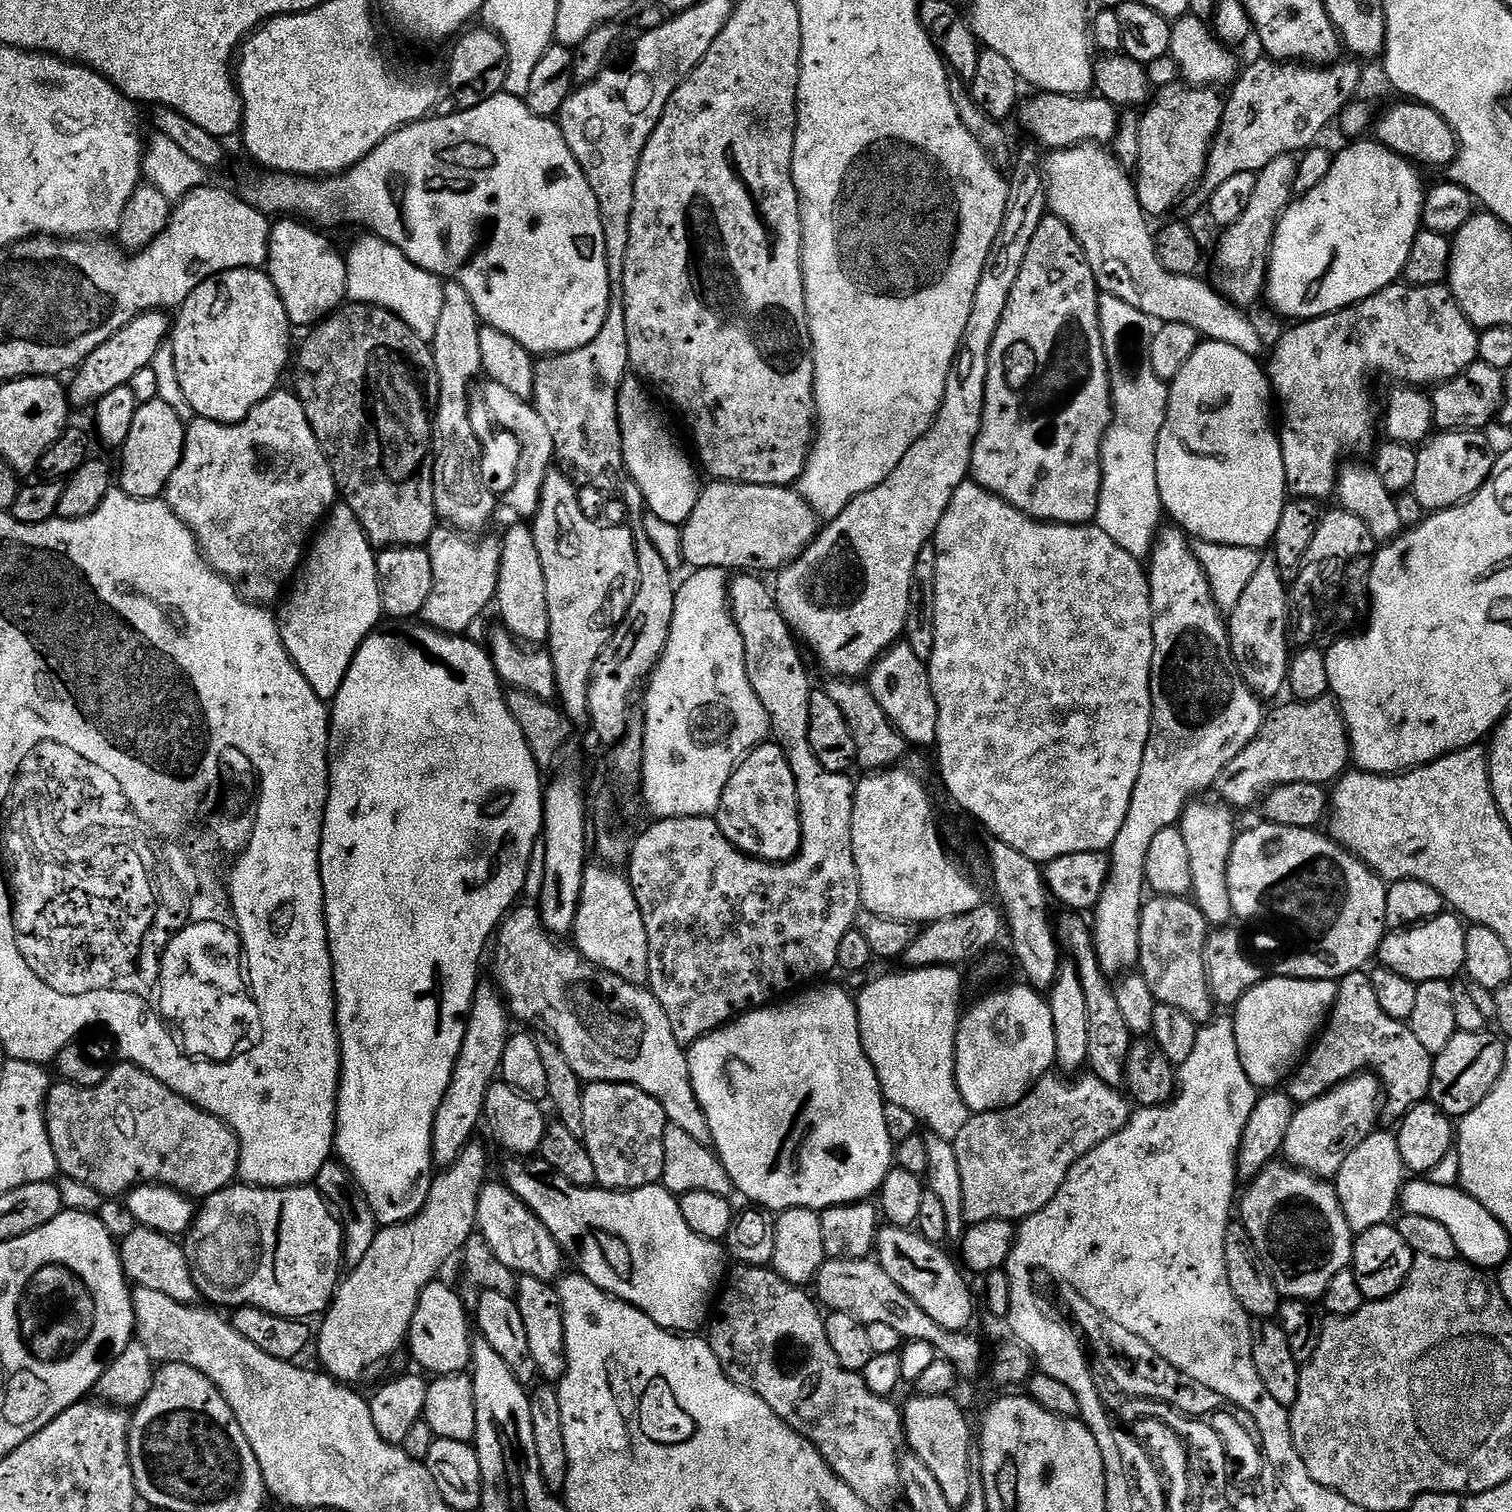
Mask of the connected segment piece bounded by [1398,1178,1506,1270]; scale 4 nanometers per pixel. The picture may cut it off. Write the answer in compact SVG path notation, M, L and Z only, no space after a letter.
M1412 1178L1401 1188L1398 1204L1407 1214L1418 1214L1446 1226L1446 1230L1450 1230L1450 1235L1454 1237L1457 1257L1464 1263L1481 1270L1499 1270L1503 1267L1506 1259L1504 1227L1493 1216L1487 1215L1484 1207L1470 1198L1463 1188L1457 1185L1434 1185L1428 1178Z

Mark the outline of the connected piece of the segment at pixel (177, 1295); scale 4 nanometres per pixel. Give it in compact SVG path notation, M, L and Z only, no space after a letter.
M136 1226L133 1229L133 1232L118 1244L124 1275L136 1288L158 1290L158 1294L166 1294L166 1298L174 1298L174 1302L195 1305L201 1295L183 1247L173 1237L163 1236L152 1228Z

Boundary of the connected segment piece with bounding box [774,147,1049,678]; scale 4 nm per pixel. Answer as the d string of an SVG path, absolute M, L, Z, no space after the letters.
M1032 148L1026 149L1017 158L1016 169L1008 180L1006 214L1002 218L998 238L994 238L990 254L986 254L986 266L982 266L982 278L978 278L978 290L974 290L970 322L966 322L966 334L962 334L960 349L956 351L956 361L952 363L946 382L944 405L936 415L936 421L922 438L918 438L918 442L914 442L914 446L910 446L910 450L906 450L906 458L902 458L902 462L894 466L894 474L890 474L890 478L874 486L874 490L858 494L838 518L827 521L819 529L808 549L793 564L781 568L775 577L777 610L784 615L793 633L802 641L803 647L807 651L809 648L816 655L817 662L829 672L829 677L863 677L872 665L905 635L912 575L918 554L922 554L922 550L929 547L930 541L935 537L938 522L942 520L950 498L954 498L954 490L958 490L958 486L969 479L972 445L980 432L984 413L990 346L994 342L994 334L998 334L998 322L1002 322L1006 302L1010 302L1010 290L1014 290L1014 282L1018 282L1022 262L1026 262L1026 250L1030 250L1030 241L1034 238L1042 218L1049 211L1048 186L1046 172L1042 167L1042 156L1040 160L1039 154L1035 152L1037 149Z

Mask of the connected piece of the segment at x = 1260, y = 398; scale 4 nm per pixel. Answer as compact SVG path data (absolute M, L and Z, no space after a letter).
M1217 340L1202 342L1196 347L1194 354L1190 354L1190 362L1186 362L1186 366L1182 366L1180 373L1170 382L1166 422L1158 434L1156 465L1158 466L1158 490L1160 491L1160 503L1163 511L1167 515L1169 512L1177 520L1173 521L1189 537L1196 540L1209 540L1215 544L1229 544L1230 546L1242 546L1257 550L1267 549L1271 545L1274 534L1278 530L1278 521L1282 519L1288 483L1282 462L1280 438L1274 427L1274 393L1271 384L1268 383L1268 373L1257 357L1242 354L1242 350L1238 350L1238 346L1226 346L1226 342L1218 342Z

